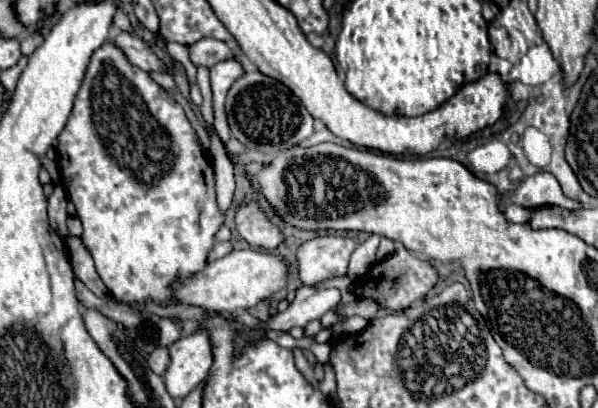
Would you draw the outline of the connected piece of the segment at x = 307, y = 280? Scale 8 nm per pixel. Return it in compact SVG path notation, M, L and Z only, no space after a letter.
M316 236L304 242L296 250L302 284L314 286L326 278L344 276L354 248L354 240L342 236Z

